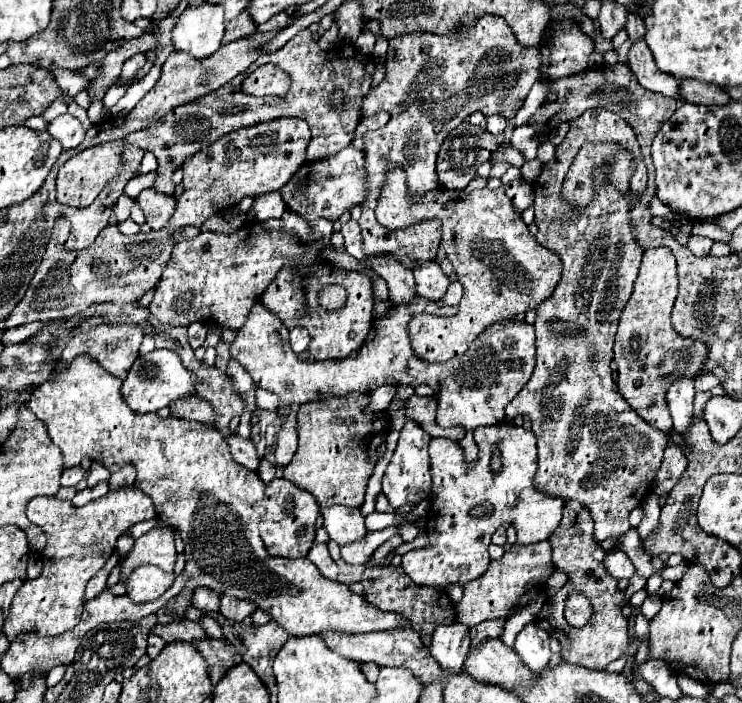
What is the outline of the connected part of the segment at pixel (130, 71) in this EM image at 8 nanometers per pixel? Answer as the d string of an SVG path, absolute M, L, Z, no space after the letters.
M134 54L122 68L120 78L132 78L146 64L146 54Z

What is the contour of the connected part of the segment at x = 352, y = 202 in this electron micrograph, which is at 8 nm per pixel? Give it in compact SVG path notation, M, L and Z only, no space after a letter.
M352 144L344 150L326 156L316 162L306 162L294 178L280 190L286 206L302 216L306 222L312 222L316 218L326 220L338 220L344 212L348 212L354 206L362 206L366 202L366 168L364 168L364 152L354 148Z

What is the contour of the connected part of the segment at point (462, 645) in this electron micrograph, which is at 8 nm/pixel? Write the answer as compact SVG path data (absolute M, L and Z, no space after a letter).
M454 622L450 626L440 626L438 632L434 632L430 652L444 672L458 674L462 672L468 646L470 646L468 626Z

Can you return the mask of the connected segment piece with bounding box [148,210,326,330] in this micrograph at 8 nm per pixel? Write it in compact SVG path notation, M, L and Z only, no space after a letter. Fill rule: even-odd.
M286 210L284 216L278 220L244 224L230 236L218 232L202 232L196 238L182 240L174 246L172 258L162 274L162 280L156 286L148 310L162 324L170 324L170 326L190 326L192 322L200 320L208 324L216 322L218 326L228 326L236 330L246 320L250 306L262 296L266 286L274 280L274 276L286 262L302 262L302 260L320 262L320 258L326 260L324 250L318 248L318 242L314 242L314 236L310 234L310 226L302 222L302 218L294 218L290 210Z

